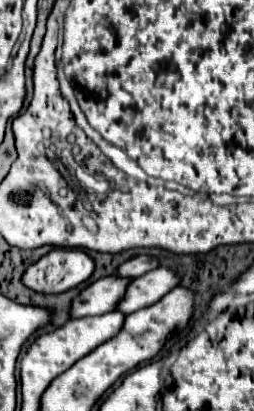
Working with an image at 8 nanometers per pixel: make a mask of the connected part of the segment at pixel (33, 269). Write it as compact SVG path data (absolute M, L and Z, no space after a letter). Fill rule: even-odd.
M56 249L26 269L24 285L38 293L62 293L86 281L94 267L94 259L80 249Z

